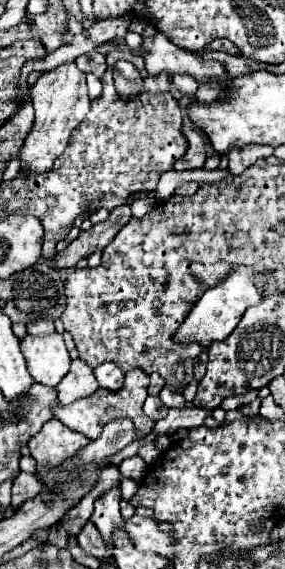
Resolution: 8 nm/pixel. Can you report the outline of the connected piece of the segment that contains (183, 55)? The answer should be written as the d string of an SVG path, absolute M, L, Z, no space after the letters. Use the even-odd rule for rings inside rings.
M160 31L154 37L146 37L142 41L140 55L150 75L158 75L162 71L170 75L188 73L200 83L210 83L214 79L218 81L226 79L226 71L218 61L204 61L198 53L190 53L190 51L176 47Z

